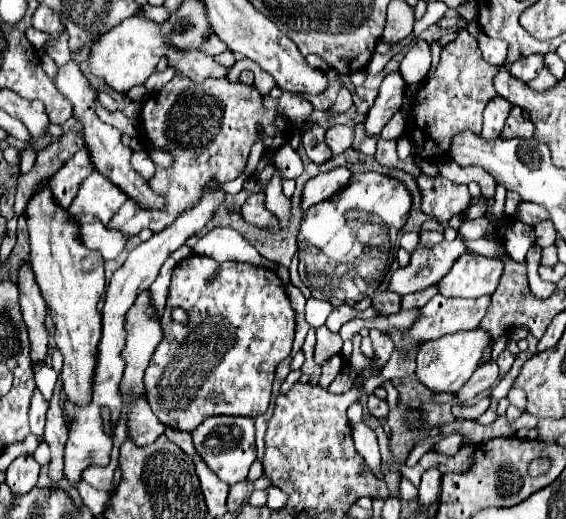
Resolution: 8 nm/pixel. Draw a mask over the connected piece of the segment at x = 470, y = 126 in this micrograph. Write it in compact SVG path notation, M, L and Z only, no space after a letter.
M466 30L458 32L458 38L442 48L440 64L428 84L420 90L410 114L408 114L408 126L406 136L414 142L414 154L408 160L400 160L396 156L396 142L394 140L380 140L378 150L374 158L386 166L386 168L402 168L410 172L412 176L418 176L420 170L416 168L418 160L440 160L448 156L448 144L452 136L460 130L472 130L480 134L482 130L482 112L492 96L496 96L496 90L492 86L492 78L498 72L498 68L492 68L492 64L484 64L476 38L468 34Z

